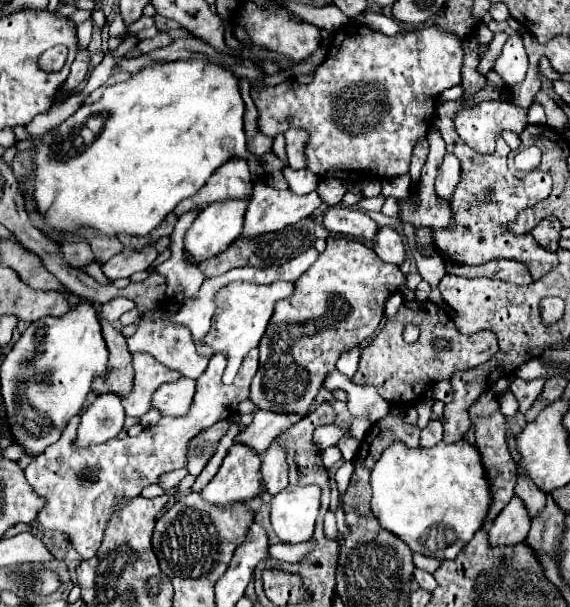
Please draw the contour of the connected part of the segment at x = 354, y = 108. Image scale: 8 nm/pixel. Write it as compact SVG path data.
M348 24L334 32L328 58L314 72L310 84L298 84L286 80L276 86L258 88L252 86L250 94L258 108L260 132L268 138L276 138L288 128L306 128L310 132L308 144L308 168L320 178L396 178L410 172L410 156L414 144L426 136L436 112L436 96L452 86L460 84L462 50L460 38L454 32L446 32L432 24L424 30L408 30L398 36L386 36L364 24Z

